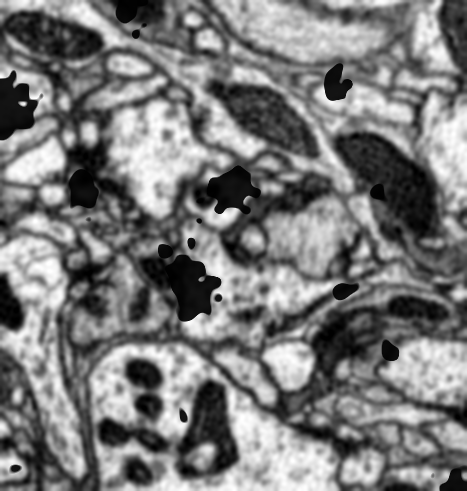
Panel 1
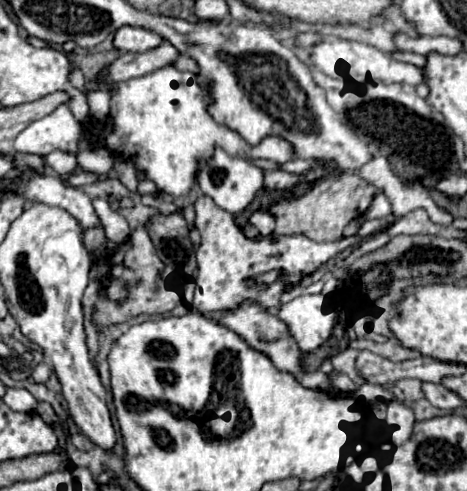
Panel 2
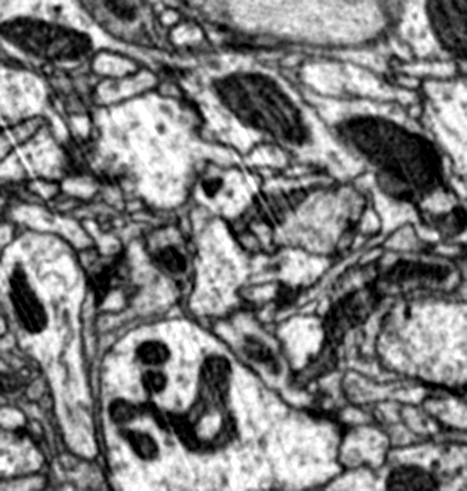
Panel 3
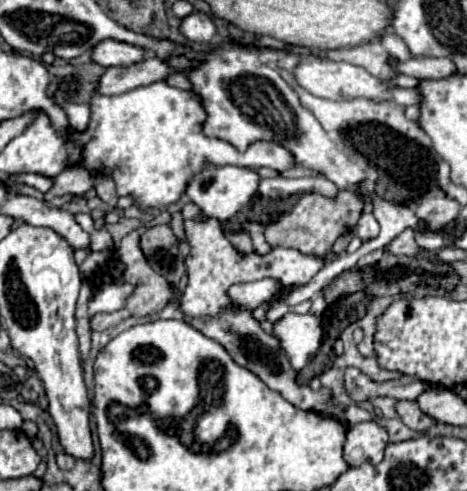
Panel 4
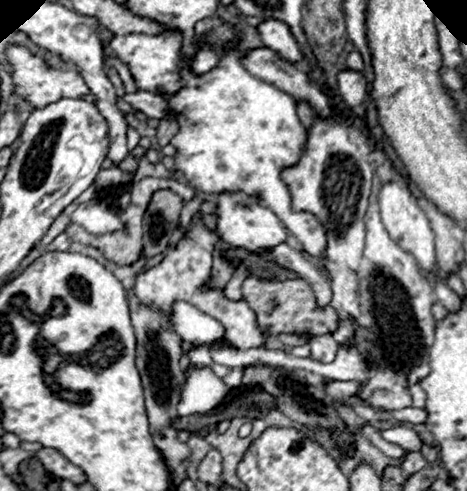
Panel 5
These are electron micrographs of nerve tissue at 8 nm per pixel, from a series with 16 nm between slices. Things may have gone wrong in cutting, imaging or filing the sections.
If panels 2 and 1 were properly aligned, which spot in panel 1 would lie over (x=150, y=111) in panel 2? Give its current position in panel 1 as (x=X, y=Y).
(x=139, y=141)

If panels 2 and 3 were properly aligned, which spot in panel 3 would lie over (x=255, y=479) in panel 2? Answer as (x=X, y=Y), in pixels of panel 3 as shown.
(x=238, y=489)

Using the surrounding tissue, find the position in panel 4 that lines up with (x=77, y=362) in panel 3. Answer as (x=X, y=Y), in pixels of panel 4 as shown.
(x=71, y=361)

